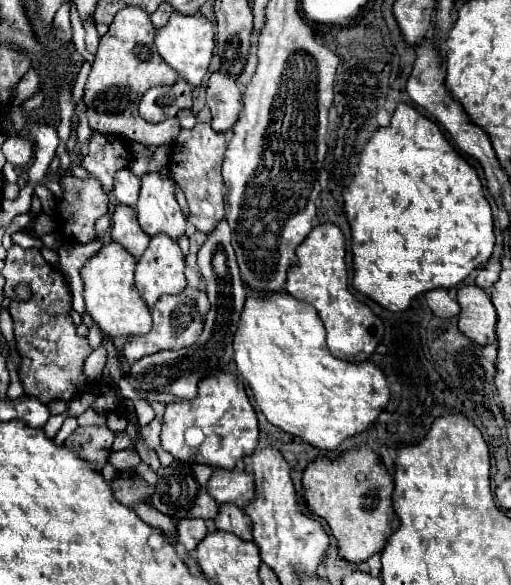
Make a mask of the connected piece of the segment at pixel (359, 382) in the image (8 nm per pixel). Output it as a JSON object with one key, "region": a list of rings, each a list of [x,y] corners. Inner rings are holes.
{"region":[[[247,290],[247,294],[249,298],[233,342],[235,362],[239,374],[249,382],[265,418],[273,426],[285,430],[287,434],[299,436],[303,442],[319,450],[337,450],[347,438],[369,430],[389,402],[389,384],[383,370],[373,362],[353,364],[335,358],[325,344],[323,322],[309,304],[297,302],[285,292],[269,294],[265,298],[253,294],[253,290]]]}

